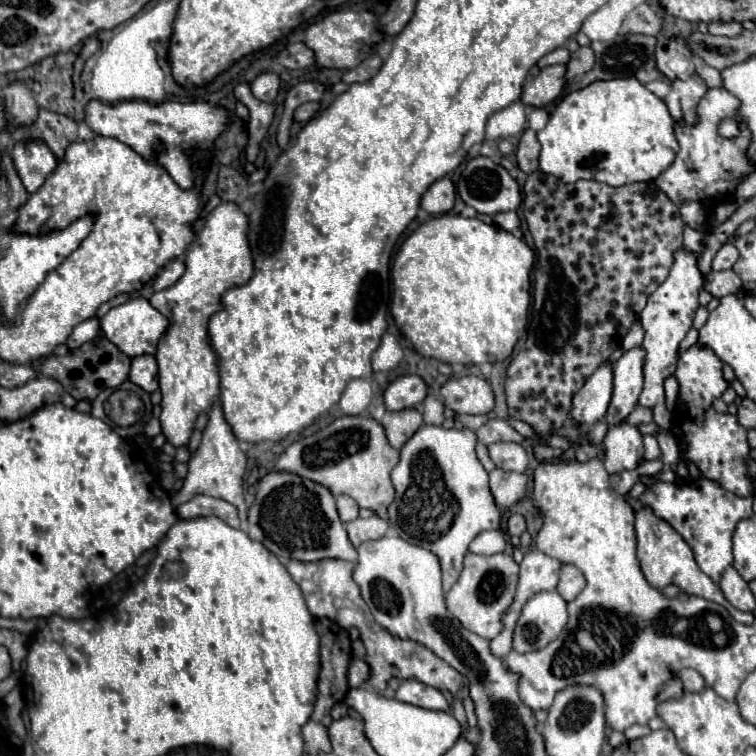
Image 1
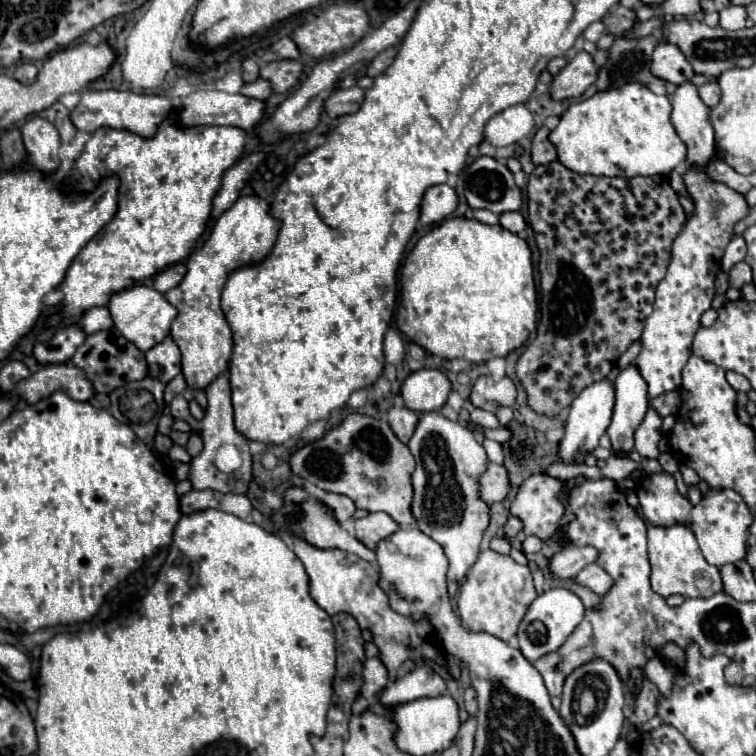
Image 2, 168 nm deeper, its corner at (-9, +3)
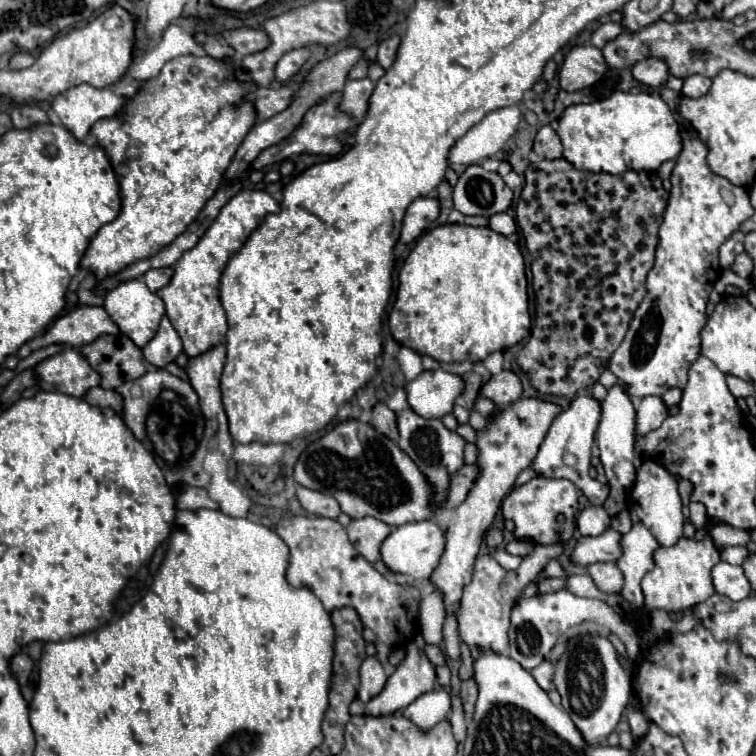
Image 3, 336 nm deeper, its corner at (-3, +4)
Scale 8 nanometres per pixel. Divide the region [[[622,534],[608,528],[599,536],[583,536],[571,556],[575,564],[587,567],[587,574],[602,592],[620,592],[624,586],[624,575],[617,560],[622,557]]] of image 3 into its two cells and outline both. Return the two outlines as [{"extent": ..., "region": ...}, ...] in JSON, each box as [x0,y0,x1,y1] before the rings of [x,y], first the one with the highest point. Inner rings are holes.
[{"extent":[571,528,622,567],"region":[[[608,528],[599,536],[583,536],[571,556],[575,564],[588,567],[598,562],[615,562],[622,557],[622,534],[614,528]]]},{"extent":[587,562,624,592],"region":[[[598,562],[588,565],[587,574],[602,592],[620,592],[624,586],[624,575],[615,562]]]}]

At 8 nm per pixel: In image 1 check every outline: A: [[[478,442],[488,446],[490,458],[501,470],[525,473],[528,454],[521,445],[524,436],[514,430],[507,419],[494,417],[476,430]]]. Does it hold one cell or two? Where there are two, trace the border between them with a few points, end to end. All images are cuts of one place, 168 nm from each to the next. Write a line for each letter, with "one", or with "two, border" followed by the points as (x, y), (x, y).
A: two, border (520, 444), (514, 441), (494, 441), (488, 446)

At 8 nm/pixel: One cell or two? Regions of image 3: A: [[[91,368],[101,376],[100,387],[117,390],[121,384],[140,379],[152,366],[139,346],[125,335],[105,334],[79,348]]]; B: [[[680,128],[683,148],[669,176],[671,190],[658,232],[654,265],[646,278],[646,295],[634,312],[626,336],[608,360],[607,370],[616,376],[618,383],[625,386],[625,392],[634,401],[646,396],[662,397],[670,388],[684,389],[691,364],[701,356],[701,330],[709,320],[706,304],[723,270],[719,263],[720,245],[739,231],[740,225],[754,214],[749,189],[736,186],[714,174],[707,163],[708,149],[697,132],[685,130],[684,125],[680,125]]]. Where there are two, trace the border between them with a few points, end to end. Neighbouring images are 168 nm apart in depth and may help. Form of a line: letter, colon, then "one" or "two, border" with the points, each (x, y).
A: one
B: one

